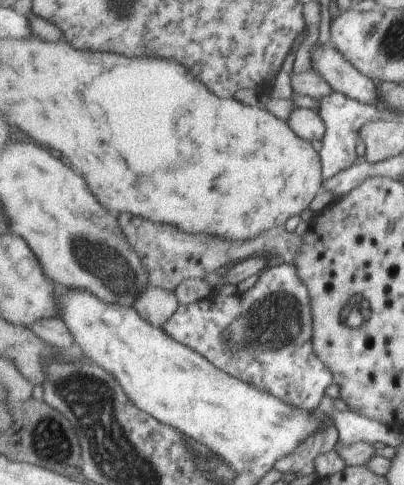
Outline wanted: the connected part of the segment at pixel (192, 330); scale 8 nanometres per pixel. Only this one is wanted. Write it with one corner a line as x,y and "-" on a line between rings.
273,262
262,271
256,284
246,292
230,297
215,294
198,303
181,305
179,311
162,329
173,339
205,355
216,367
237,379
251,383
261,391
269,391
271,395
285,399
285,403
289,401
293,407
312,411
321,405
325,389
336,381
332,369
316,355
313,336
315,326
311,295
297,267
291,263
278,265

